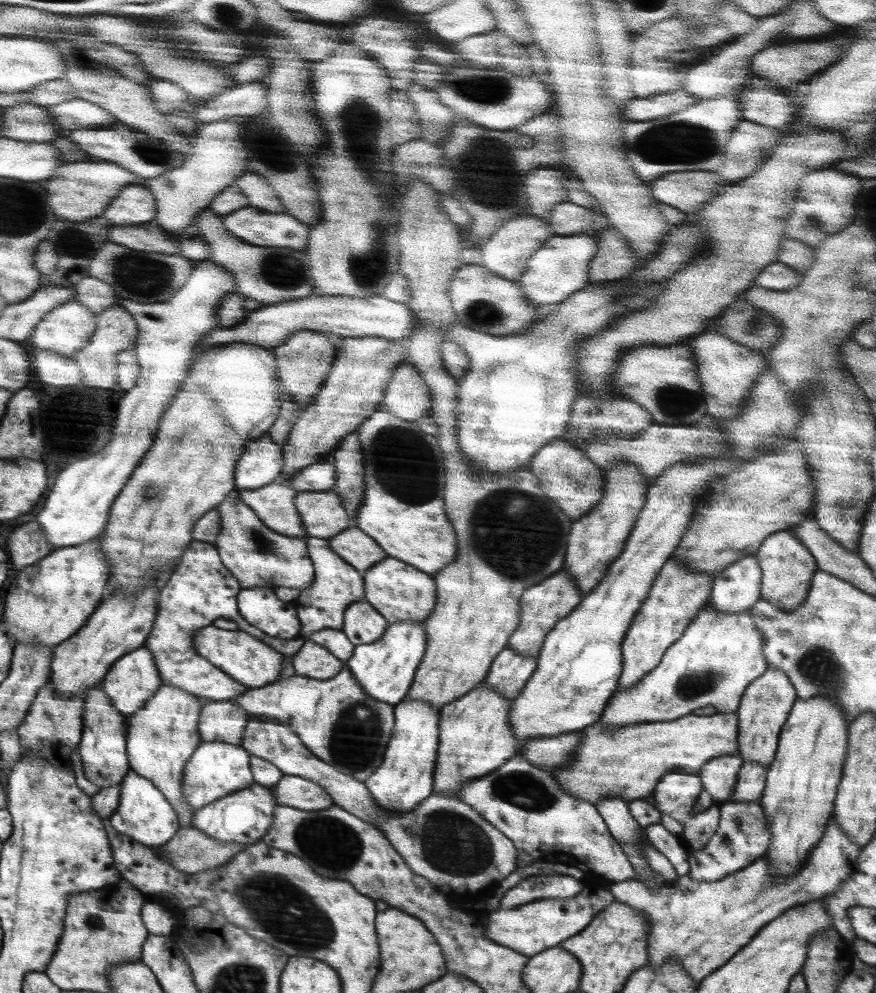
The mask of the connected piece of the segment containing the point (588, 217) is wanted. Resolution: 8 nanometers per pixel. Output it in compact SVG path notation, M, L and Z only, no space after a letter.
M570 202L558 204L551 210L553 216L548 222L553 226L553 231L558 235L580 234L593 229L594 214L582 206Z

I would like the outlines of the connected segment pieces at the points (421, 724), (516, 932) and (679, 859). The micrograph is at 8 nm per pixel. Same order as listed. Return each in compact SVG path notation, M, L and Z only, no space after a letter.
M425 700L402 701L395 705L396 726L389 740L381 767L363 783L376 799L376 805L388 813L412 811L434 794L438 755L440 709Z
M584 886L584 889L573 898L558 900L548 898L542 902L534 901L534 904L526 904L512 910L497 908L496 912L487 914L486 936L497 941L498 944L506 945L516 952L531 957L580 934L600 914L600 910L605 910L604 906L608 907L613 902L616 902L616 898L608 887L595 889Z
M662 823L651 824L644 828L646 837L664 856L668 857L677 869L678 876L688 875L690 872L689 857L691 851L676 835L669 832Z

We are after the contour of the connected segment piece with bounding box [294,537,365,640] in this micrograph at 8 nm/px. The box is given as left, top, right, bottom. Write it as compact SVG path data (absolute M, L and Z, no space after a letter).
M308 537L310 542L309 556L312 556L316 566L316 579L310 588L302 590L294 602L300 624L302 624L302 638L306 640L308 634L324 629L338 629L344 627L345 612L354 602L365 598L364 575L357 568L340 558L336 552L332 552L332 545L328 540L320 540L318 537Z

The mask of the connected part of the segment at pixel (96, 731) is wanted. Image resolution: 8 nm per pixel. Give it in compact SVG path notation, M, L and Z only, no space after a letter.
M103 684L86 694L85 738L79 748L85 775L101 789L123 784L133 770L129 758L129 716L114 706Z

